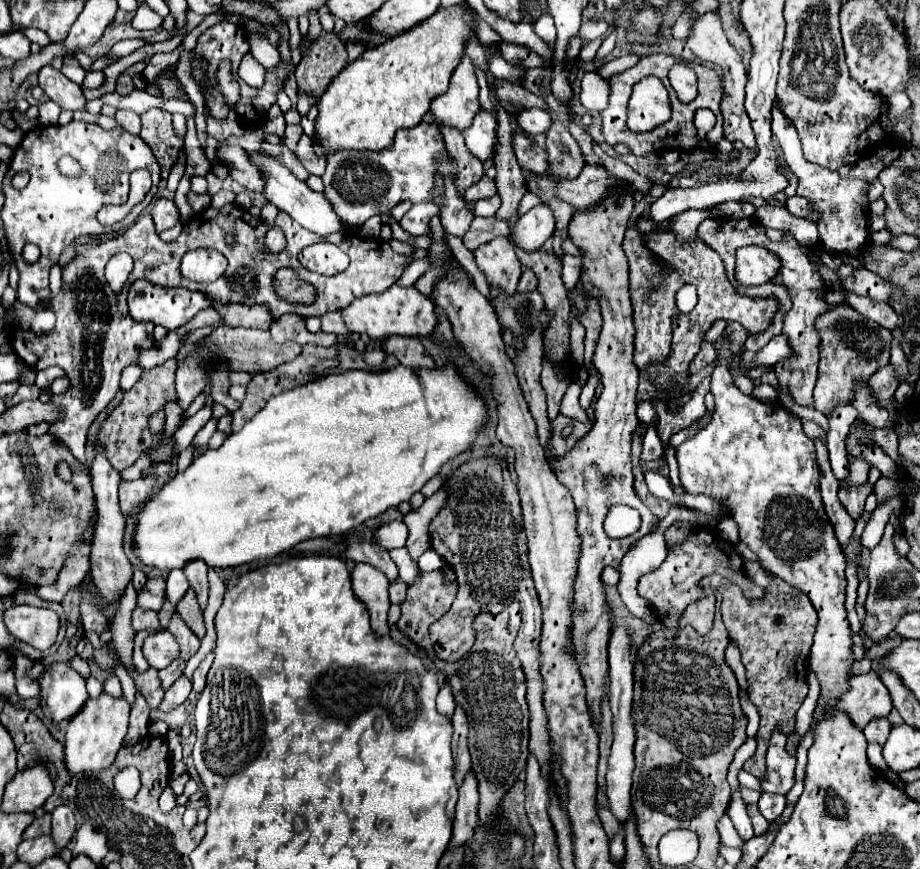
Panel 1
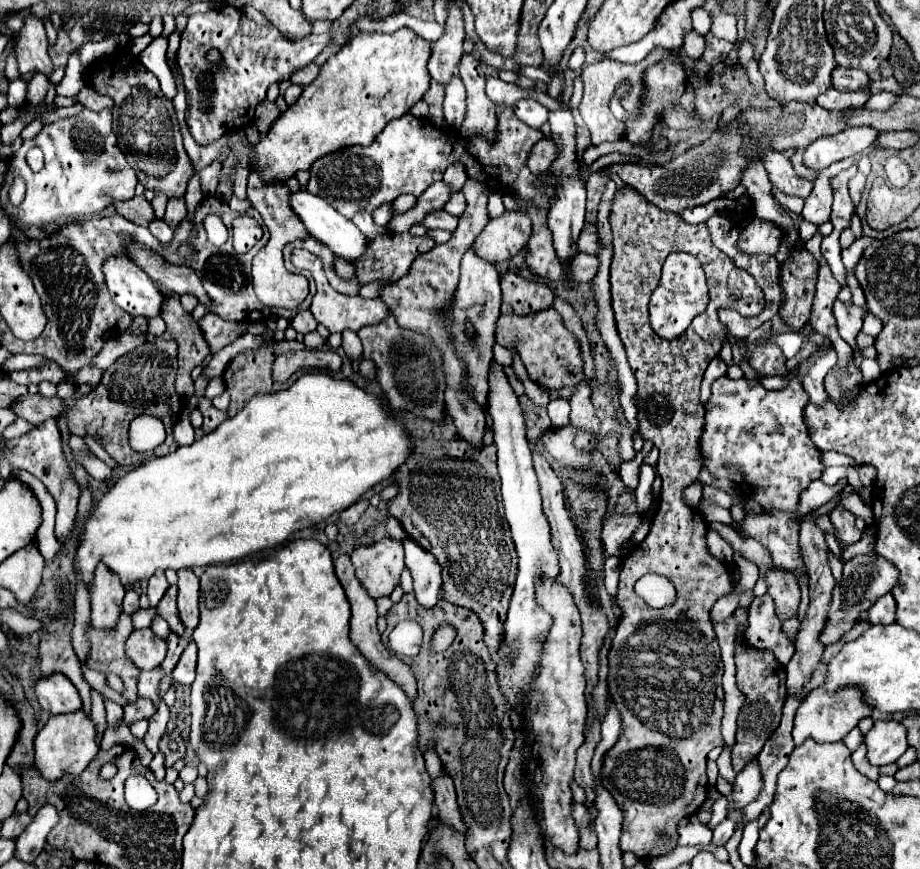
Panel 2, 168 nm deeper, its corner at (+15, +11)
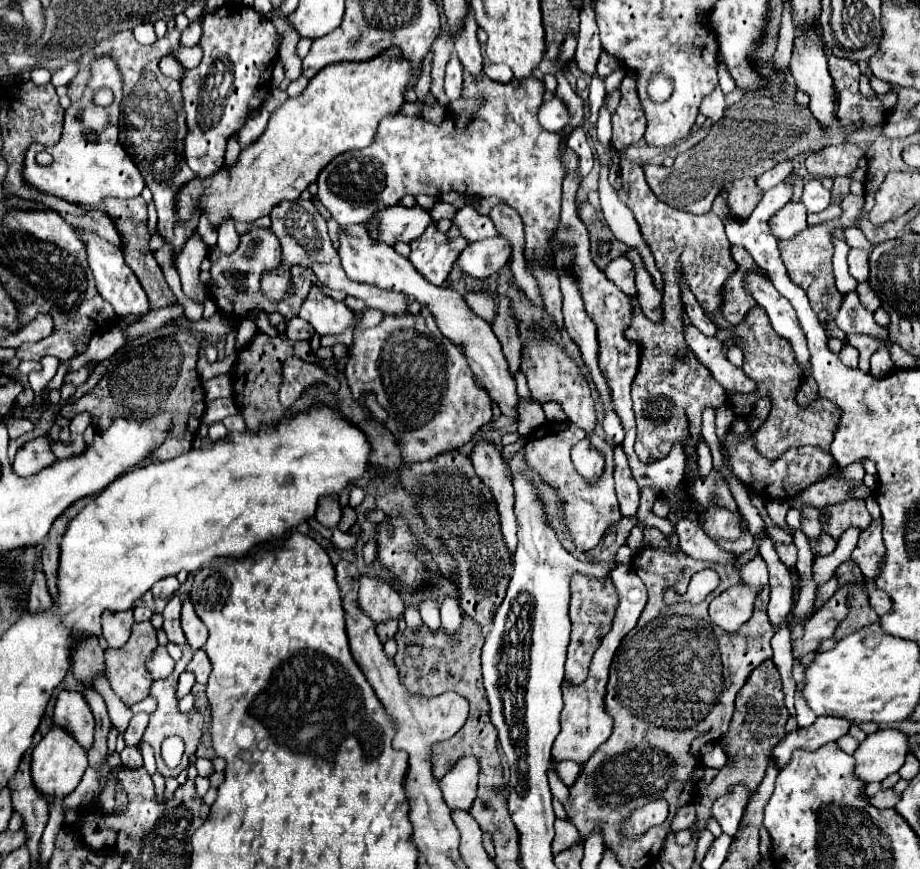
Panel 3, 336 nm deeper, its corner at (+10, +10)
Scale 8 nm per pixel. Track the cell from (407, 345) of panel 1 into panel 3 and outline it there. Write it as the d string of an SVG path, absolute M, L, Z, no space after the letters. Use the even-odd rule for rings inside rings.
M421 307L417 315L405 315L405 317L385 315L377 327L355 331L353 355L345 367L345 377L349 381L353 397L359 399L361 393L375 391L379 405L389 411L391 417L385 421L385 427L401 441L405 463L427 461L439 453L459 449L485 423L491 421L491 399L485 393L485 389L475 383L475 373L469 367L463 347L449 341L439 331L433 319L435 319L433 313L427 307ZM415 331L419 333L419 339L425 343L415 343ZM443 371L447 379L443 379Z

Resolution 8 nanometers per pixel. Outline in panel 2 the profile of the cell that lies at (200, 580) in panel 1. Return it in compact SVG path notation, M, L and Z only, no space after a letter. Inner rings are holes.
M178 570L178 616L188 630L198 624L198 576L192 570Z

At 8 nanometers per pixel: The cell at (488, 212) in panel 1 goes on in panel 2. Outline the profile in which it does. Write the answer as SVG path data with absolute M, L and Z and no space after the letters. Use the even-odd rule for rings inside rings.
M454 192L450 196L450 200L446 202L446 206L444 206L444 210L448 214L452 214L452 216L460 216L464 212L464 208L466 208L466 200L464 200L464 194L462 192Z

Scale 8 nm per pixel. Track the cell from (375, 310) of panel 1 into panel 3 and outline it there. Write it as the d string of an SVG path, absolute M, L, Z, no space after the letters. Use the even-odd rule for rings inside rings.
M319 285L311 287L309 297L299 311L299 317L309 321L319 337L343 333L357 319L357 315L359 313L351 311L345 303L339 303L333 297L325 295Z

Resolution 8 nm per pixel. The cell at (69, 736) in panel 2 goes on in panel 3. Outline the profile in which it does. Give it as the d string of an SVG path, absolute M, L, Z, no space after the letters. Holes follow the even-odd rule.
M55 725L33 749L33 761L31 761L33 783L43 795L67 797L79 785L87 767L89 767L89 761L87 761L85 747L67 729L61 729L59 725Z

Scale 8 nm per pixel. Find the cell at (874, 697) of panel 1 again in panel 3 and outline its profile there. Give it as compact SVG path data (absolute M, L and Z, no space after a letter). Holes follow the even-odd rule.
M821 715L817 721L809 727L799 727L793 733L787 733L785 739L771 751L771 759L777 761L777 765L787 765L791 759L791 753L795 749L805 751L817 751L829 741L837 741L839 737L849 733L849 727L853 723L841 717L829 717Z

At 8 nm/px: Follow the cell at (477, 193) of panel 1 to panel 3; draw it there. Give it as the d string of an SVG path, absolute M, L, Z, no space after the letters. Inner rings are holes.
M393 205L389 209L381 209L381 213L377 213L377 219L379 229L371 229L369 233L375 239L385 241L387 245L393 245L395 241L411 243L423 235L427 225L433 223L429 209L423 209L419 205L415 207Z

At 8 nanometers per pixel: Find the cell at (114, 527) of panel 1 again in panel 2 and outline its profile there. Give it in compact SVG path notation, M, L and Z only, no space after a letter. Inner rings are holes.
M98 564L90 590L92 600L92 626L100 630L112 630L122 614L124 586L104 564Z

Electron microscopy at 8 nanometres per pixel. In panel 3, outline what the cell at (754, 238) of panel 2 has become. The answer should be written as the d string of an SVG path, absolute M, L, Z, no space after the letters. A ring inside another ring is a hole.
M789 203L781 207L771 219L769 219L769 229L771 235L779 241L795 237L799 231L807 227L807 211L801 203Z

